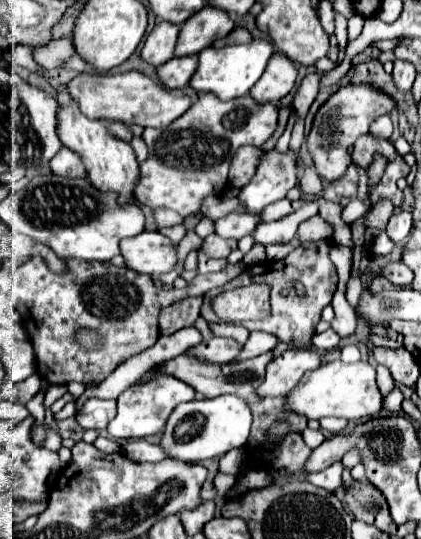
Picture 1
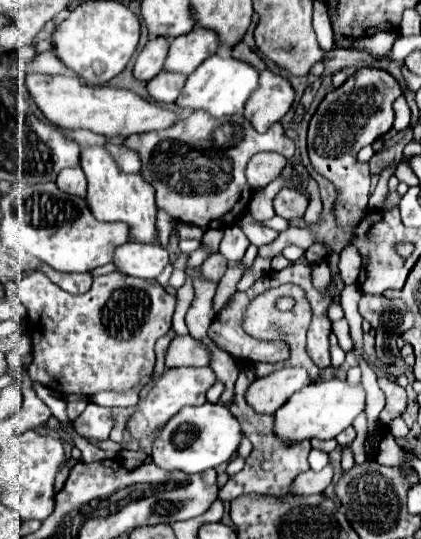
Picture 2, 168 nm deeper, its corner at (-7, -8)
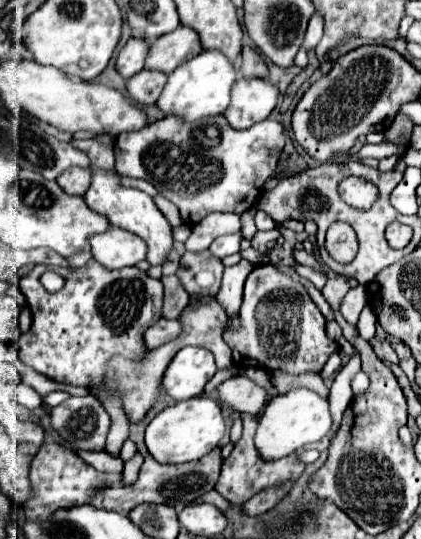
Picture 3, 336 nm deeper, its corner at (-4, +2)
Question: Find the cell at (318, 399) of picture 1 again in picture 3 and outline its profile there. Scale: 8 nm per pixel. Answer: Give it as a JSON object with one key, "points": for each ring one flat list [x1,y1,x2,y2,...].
{"points":[[299,387,291,389,285,395,275,395,261,415,257,433,255,433,255,449,263,461,275,461,299,451,307,443,315,443,325,437,331,429,329,401,319,397,315,391]]}

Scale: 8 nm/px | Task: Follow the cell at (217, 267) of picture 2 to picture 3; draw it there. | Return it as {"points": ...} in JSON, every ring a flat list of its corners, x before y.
{"points":[[185,251,185,255,181,257,181,265,177,269,181,285,191,295,215,295,221,287,221,273,221,259,217,259,209,251]]}

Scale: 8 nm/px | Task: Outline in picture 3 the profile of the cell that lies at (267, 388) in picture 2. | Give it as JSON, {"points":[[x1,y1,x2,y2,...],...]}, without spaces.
{"points":[[233,375,231,379,223,381,217,387,217,395,227,409,251,415,257,415,265,407,267,397,267,393,263,393,263,389,253,385,253,381,247,379,245,375]]}

